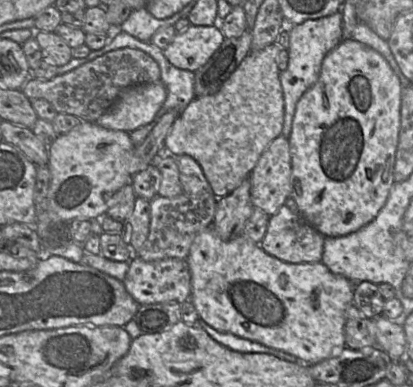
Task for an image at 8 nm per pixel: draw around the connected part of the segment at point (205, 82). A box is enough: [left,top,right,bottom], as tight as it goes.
[194,29,252,97]

